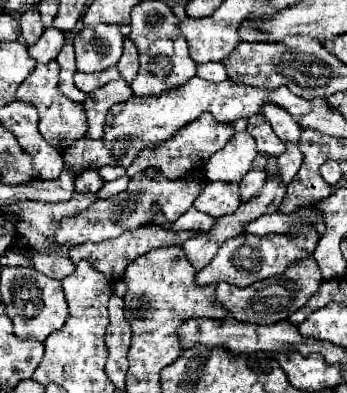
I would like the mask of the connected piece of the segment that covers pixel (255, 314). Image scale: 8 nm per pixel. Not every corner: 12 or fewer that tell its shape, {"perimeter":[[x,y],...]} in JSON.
{"perimeter":[[314,257],[250,287],[218,283],[236,321],[268,325],[302,309],[322,283]]}

